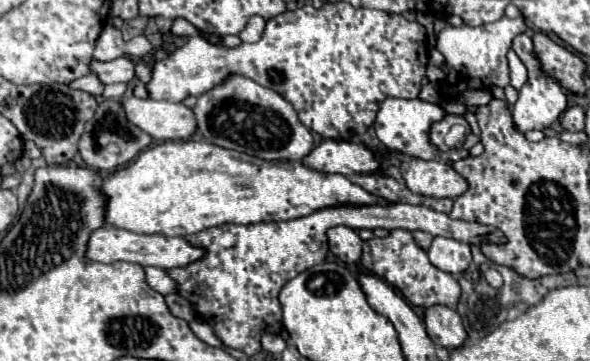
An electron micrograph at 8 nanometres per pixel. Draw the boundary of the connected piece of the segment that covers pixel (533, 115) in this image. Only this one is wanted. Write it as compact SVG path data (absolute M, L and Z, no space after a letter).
M519 34L515 36L513 40L513 50L517 52L517 56L521 58L521 62L527 66L529 70L529 80L523 84L523 88L519 90L519 98L513 106L513 124L515 128L525 134L529 130L545 130L549 128L557 118L559 114L567 108L567 96L565 96L565 90L559 86L559 82L555 78L549 78L547 74L541 72L539 68L539 60L533 56L533 44L531 44L531 38L527 34Z

